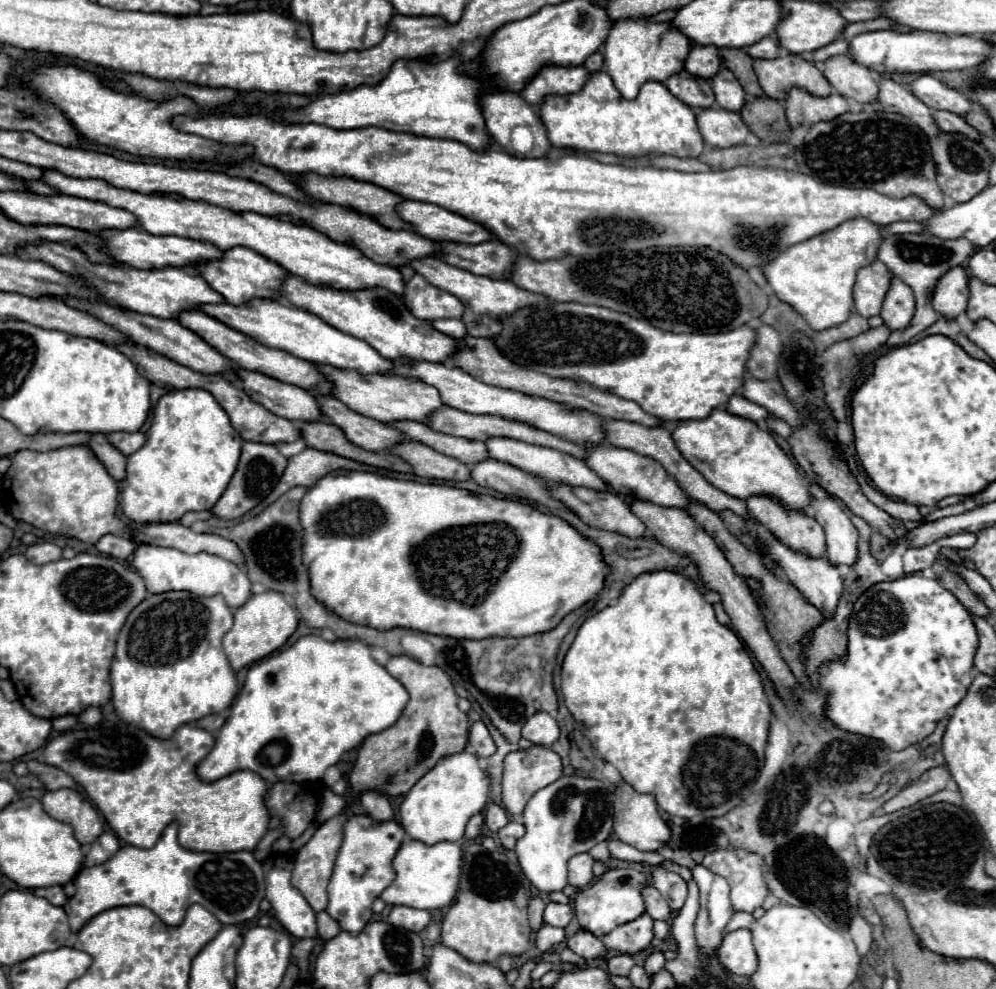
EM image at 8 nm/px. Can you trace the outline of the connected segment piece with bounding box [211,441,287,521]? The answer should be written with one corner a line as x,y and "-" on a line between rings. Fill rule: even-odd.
245,441
243,449
241,449
241,459
239,459
239,465
237,465
237,471
235,471
233,479
229,481
221,499
211,509
211,513
215,517
227,519
227,521
243,517
247,511
251,511
257,503
261,503
271,493
271,489
277,485
281,473
285,471
285,465
287,465
287,459
273,445

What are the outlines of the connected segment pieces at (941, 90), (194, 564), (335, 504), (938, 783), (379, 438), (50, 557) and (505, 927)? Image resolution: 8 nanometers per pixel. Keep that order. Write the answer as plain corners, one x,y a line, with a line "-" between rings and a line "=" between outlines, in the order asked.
923,73
907,83
907,89
931,109
945,109
957,115
965,115
973,109
973,103
961,91
943,85
929,73
=
137,545
133,555
133,567
143,577
149,593
165,593
165,591
191,591
199,597
213,597
221,593
231,609
245,605
251,597
251,581
243,569
235,563
221,559
209,553
187,555
179,549
155,547
155,545
=
341,471
329,473
309,489
309,493
301,501
301,525
303,525
303,561
309,565
309,577
313,581
313,593
317,593
319,601
325,601
333,613
343,617
345,621
367,625
375,629
393,629
393,627
407,627
417,629
431,635
441,637
455,637
455,639
485,639
485,637
527,637
535,633
551,631
561,623
565,615
575,611
577,607
585,605
599,597
605,577
609,575
609,565
603,559
601,547
583,537
575,527
571,527
565,519
549,513
541,513
533,505
511,501
511,499
497,499
491,495
479,495
465,489
439,485
439,483
417,483
417,481
403,481
393,477
381,477
375,473
361,473
361,471
=
933,767
933,769
925,771
917,781
909,783
907,787
903,787
895,797
885,801
873,815
885,815
885,813
893,813
893,811
903,809
903,807
911,807
917,801
921,801
925,797
931,797
937,791
945,789
949,779
951,777
949,777
945,767
=
315,393
315,399
319,403
323,417
329,423
337,425
345,433
345,437
361,449
385,451
405,439
405,437
401,437
401,433
397,433
397,429
389,429
389,425
385,425
381,421
369,419
369,417
363,417
363,415
351,411
349,407
345,407
339,399
335,399
331,395
=
37,543
37,545
31,545
31,547
25,551
25,557
27,557
31,563
37,563
37,565
51,563
51,561
61,559
61,547
57,547
57,545
53,545
53,543
=
473,841
463,849
461,883
455,903
443,919
441,943
459,951
465,959
481,963
495,963
499,955
521,955
529,949
529,923
527,923
527,895
523,889
523,873
505,851
487,851
481,843

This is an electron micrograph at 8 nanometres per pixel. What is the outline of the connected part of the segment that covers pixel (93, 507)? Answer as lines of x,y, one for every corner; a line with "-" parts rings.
83,445
61,447
45,453
19,451
11,459
5,481
17,501
7,503
7,509
19,521
85,543
97,543
107,533
127,539
131,537
129,525
117,517
117,483

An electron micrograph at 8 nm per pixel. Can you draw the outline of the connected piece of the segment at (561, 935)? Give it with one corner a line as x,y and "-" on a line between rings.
543,925
543,927
539,929
539,933
537,933
535,945
537,945
537,951
545,953
545,951
549,951
553,945
561,943
563,939
565,939
565,929
551,927
551,925

